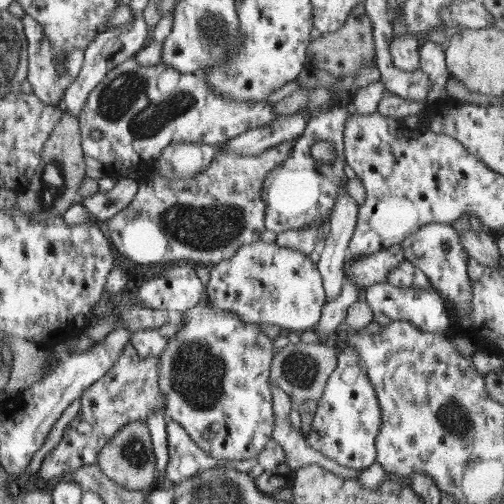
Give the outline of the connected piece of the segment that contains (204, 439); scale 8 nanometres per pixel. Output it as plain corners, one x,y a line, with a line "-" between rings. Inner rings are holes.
205,293
194,308
190,308
190,310
184,313
184,317
186,317
186,326
184,326
182,330
178,330
178,334
168,340
166,348
164,348
160,354
162,363
159,365
159,385
160,391
164,393
164,400
166,400
164,404
164,414
166,418
182,426
182,428
192,436
192,440
194,440
195,444
198,445
203,452
208,453
212,458
216,458
218,461
242,461
259,456
267,445
271,443
272,426
274,426
274,416
272,416
273,394
270,394
270,382
268,382
268,378
271,378
272,340
260,332
260,325
244,321
236,316
236,312
208,308
208,294

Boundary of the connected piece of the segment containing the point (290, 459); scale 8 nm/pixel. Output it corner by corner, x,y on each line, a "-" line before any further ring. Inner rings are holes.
276,385
274,395
276,412
275,435
277,441
282,444
281,448
284,450
288,469
294,473
304,466
318,464
318,466
330,470
332,474
336,474
336,476
340,476
344,480
357,479
361,470
340,466
337,462
326,458
321,452
312,449
310,445
303,442
300,432
292,428
287,420
288,414
291,412
288,393
284,392
282,387

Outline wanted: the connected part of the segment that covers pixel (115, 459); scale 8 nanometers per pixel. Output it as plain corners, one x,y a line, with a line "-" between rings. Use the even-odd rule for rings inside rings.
132,422
124,426
107,447
99,453
98,467
111,481
130,491
156,489
160,484
159,460
155,454
155,442
151,441
150,429
146,423

